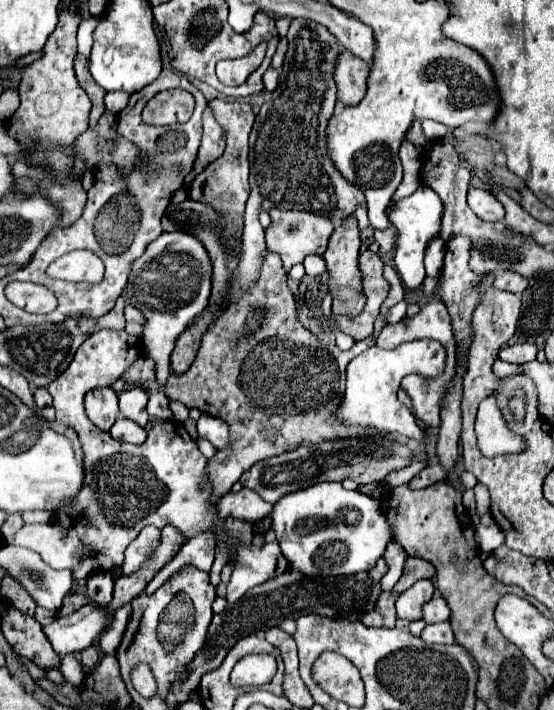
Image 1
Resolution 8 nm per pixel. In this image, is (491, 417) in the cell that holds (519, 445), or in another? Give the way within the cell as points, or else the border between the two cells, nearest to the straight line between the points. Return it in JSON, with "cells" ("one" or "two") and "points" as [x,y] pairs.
{"cells":"one","points":[[500,436]]}

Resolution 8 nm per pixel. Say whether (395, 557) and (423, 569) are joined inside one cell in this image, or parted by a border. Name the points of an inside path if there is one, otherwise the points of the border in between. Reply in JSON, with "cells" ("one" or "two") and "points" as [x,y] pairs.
{"cells":"two","points":[[392,592],[393,587],[401,578],[403,567],[405,566],[408,556]]}

